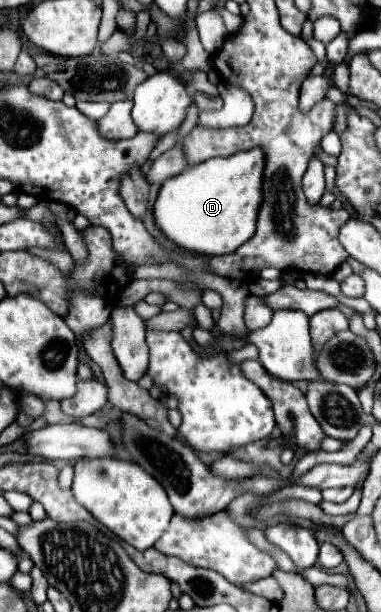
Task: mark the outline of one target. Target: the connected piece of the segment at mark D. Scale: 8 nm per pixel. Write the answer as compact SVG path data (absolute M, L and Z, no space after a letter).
M257 147L223 159L207 159L167 179L153 207L159 229L175 245L197 255L233 253L257 229L257 215L263 203L263 159L265 155Z

